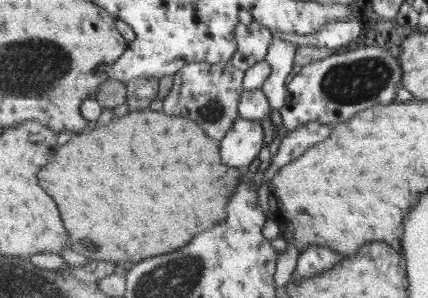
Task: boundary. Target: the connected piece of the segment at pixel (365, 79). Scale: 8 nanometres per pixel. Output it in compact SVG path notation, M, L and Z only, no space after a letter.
M363 45L342 54L334 53L326 59L305 65L287 85L287 105L284 105L280 111L284 130L294 131L304 123L314 122L334 126L350 121L354 115L358 115L360 111L366 111L370 107L392 105L396 99L396 89L402 88L402 77L404 77L404 73L398 56L390 55L384 47L379 46Z

